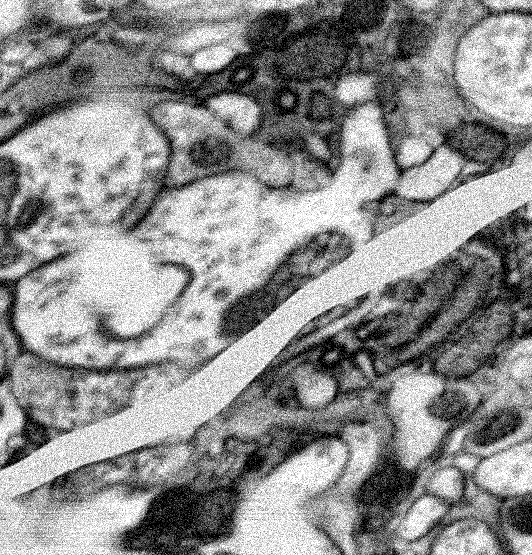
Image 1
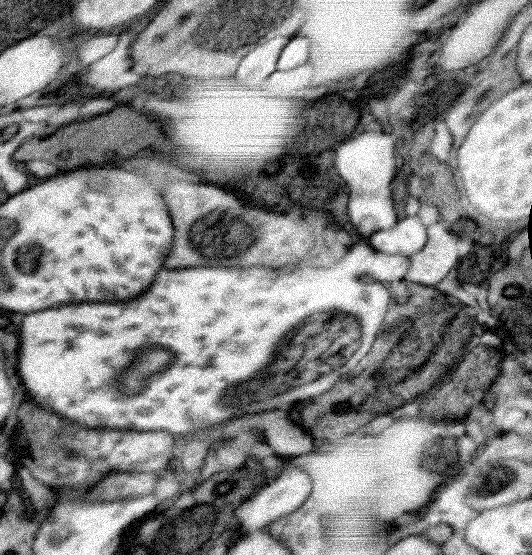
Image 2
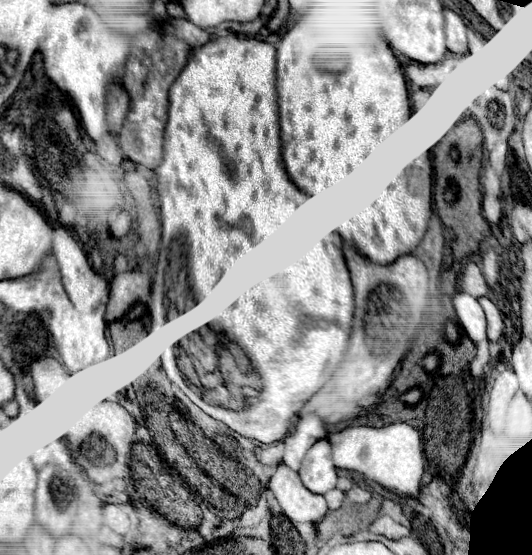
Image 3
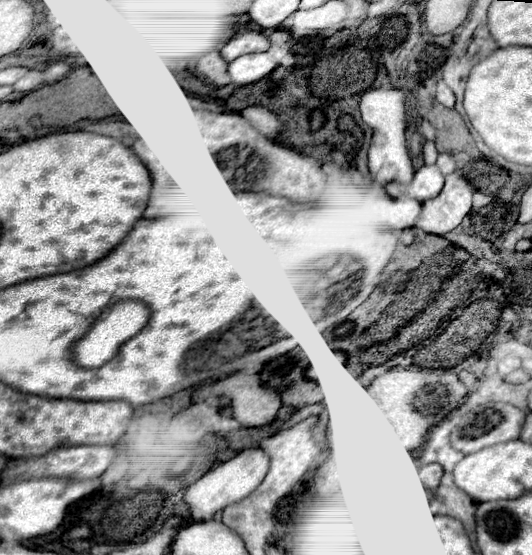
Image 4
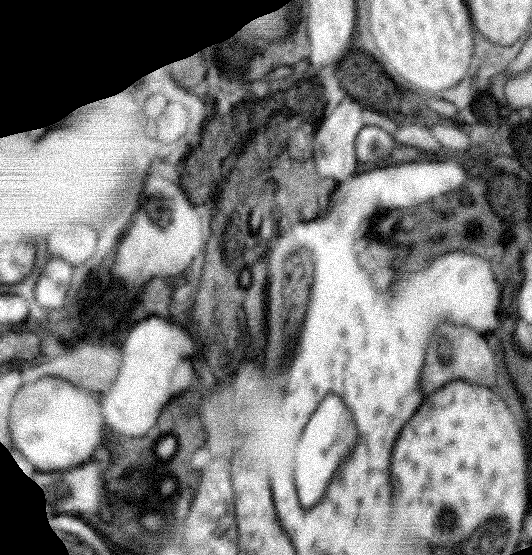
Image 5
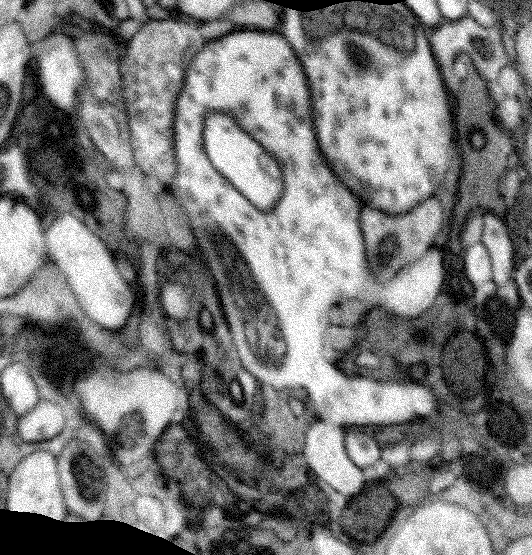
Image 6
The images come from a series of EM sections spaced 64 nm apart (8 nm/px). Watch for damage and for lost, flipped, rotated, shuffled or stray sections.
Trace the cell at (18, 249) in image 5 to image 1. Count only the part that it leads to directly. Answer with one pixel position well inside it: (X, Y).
(467, 553)

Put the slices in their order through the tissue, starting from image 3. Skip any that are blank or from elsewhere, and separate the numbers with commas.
3, 2, 4, 1, 6, 5

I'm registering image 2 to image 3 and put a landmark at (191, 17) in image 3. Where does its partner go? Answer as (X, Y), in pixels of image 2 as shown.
(10, 417)

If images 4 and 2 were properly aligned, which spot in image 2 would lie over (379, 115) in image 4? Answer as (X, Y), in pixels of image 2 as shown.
(361, 165)

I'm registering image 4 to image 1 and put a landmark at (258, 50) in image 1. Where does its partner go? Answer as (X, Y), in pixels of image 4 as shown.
(297, 62)

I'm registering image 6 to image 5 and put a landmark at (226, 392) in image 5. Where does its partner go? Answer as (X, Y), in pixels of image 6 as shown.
(161, 237)

